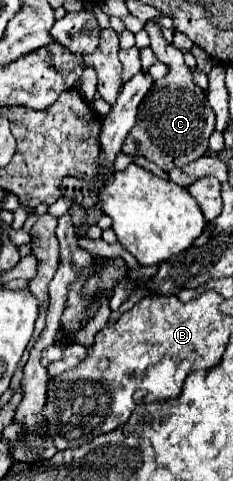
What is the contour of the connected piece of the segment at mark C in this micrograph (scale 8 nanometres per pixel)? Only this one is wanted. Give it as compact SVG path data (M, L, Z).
M149 19L145 23L145 31L149 33L151 49L155 51L157 59L169 65L169 73L167 77L155 81L153 89L149 89L145 95L145 101L137 113L137 123L123 143L123 153L143 155L157 163L163 171L169 171L173 167L183 167L207 153L209 135L215 129L215 113L207 103L201 87L193 83L191 69L185 65L183 53L173 43L165 41L161 25Z

